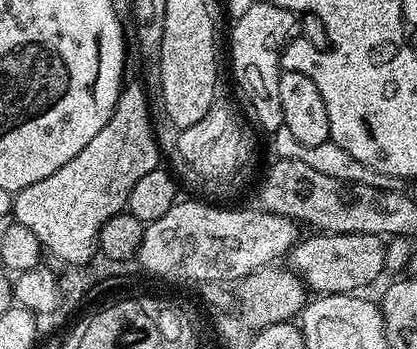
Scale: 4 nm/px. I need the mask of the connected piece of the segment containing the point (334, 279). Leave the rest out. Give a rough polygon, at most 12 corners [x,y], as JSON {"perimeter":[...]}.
{"perimeter":[[315,232],[285,258],[308,291],[354,295],[387,264],[380,235]]}

